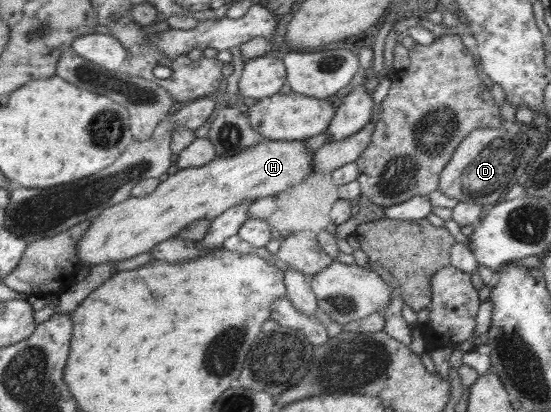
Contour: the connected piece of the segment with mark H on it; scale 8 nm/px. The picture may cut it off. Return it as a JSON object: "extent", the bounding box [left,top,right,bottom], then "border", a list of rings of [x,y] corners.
{"extent":[77,139,313,267],"border":[[[264,139],[233,157],[216,157],[205,165],[179,170],[165,181],[161,181],[150,195],[143,198],[131,196],[129,200],[105,209],[93,219],[92,225],[89,225],[88,231],[78,242],[77,256],[81,258],[82,265],[93,267],[101,263],[130,259],[135,255],[149,252],[155,245],[167,239],[175,238],[191,221],[201,219],[211,221],[243,201],[253,203],[260,198],[276,197],[278,193],[303,184],[305,179],[313,174],[313,151],[309,151],[305,140]]]}

